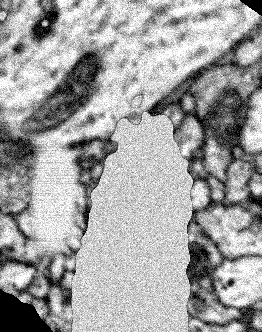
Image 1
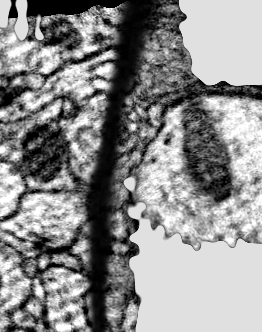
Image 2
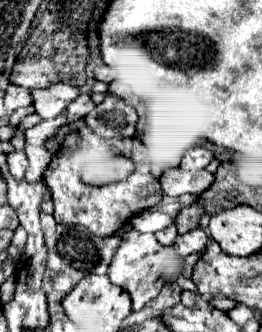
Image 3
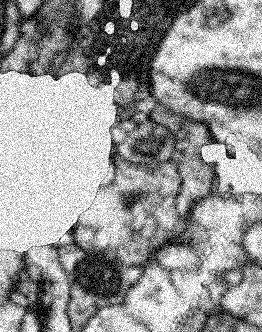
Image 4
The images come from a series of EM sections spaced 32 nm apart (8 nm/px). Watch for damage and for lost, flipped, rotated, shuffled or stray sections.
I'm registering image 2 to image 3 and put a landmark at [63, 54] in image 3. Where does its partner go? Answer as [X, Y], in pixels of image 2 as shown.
[163, 73]

